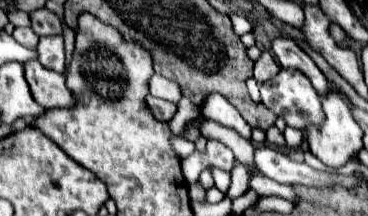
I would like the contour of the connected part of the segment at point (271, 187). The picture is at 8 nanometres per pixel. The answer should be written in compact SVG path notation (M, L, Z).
M251 172L251 182L249 188L255 190L259 196L279 196L279 198L287 198L287 200L295 200L297 196L293 194L295 190L291 186L283 186L277 182L267 180L265 176L261 176L259 172Z

